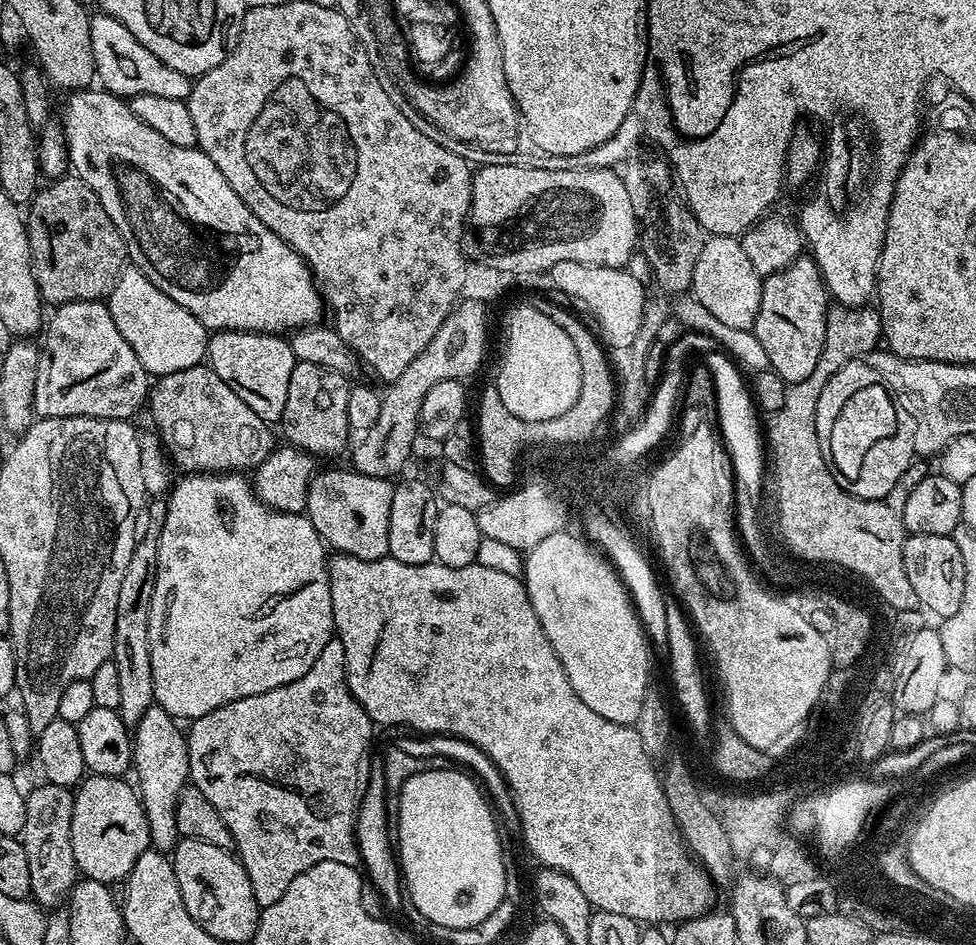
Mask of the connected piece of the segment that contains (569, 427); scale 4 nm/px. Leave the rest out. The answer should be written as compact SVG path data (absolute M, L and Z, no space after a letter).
M552 298L545 299L544 312L552 312L552 316L556 316L556 324L564 324L564 328L572 332L572 340L576 340L576 348L580 348L580 364L584 364L584 400L580 400L580 404L576 404L576 408L572 408L572 412L568 412L564 420L552 420L552 424L539 424L514 418L514 414L510 414L510 410L502 406L496 387L488 386L488 389L481 394L480 405L476 408L474 432L478 437L478 464L482 469L482 475L489 484L497 489L502 488L500 490L511 489L517 483L515 482L516 459L519 458L523 448L528 448L531 444L540 444L536 446L580 444L583 440L590 439L599 430L600 423L611 412L613 414L617 407L617 381L609 353L599 335L591 327L588 329L570 309L563 308Z

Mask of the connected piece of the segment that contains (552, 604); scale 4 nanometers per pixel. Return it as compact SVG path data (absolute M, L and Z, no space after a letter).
M559 530L528 550L522 573L524 588L534 606L534 614L538 614L538 622L542 622L542 630L546 630L546 638L550 638L550 646L554 646L566 670L570 686L574 686L574 694L578 694L594 714L610 718L610 722L635 725L642 711L643 696L650 689L650 641L637 616L636 605L616 569L587 539L579 538Z

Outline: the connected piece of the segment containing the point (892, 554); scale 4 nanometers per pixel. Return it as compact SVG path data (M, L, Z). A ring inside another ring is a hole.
M843 306L829 307L826 318L826 342L822 346L822 354L818 358L818 366L814 366L814 374L802 382L791 385L786 394L786 402L782 410L771 413L766 420L766 448L770 453L770 476L776 479L776 520L780 523L780 536L784 539L783 547L793 557L805 562L819 562L825 566L837 564L856 576L861 576L886 603L900 612L908 612L919 605L918 594L914 594L914 586L910 586L910 578L906 576L904 565L904 507L906 498L910 498L910 490L922 482L922 478L929 475L923 459L917 458L912 465L898 478L898 486L890 490L884 500L859 500L852 496L842 486L836 484L836 478L828 468L825 449L822 447L816 433L816 407L818 394L822 394L822 386L833 379L839 368L847 366L851 360L859 361L868 355L881 343L882 329L880 327L880 313L875 307L845 308Z

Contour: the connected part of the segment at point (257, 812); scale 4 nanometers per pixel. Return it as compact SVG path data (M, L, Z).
M339 638L326 642L322 654L314 662L314 666L310 666L310 670L302 674L302 678L278 686L274 690L266 690L266 694L238 698L234 702L218 706L218 710L210 710L210 714L191 721L189 728L192 729L187 729L186 735L190 784L206 796L207 801L218 810L219 817L229 827L235 855L240 857L246 870L246 878L250 878L250 890L254 890L254 898L260 903L261 908L274 906L274 902L278 902L278 898L286 894L286 886L290 886L290 882L294 882L298 874L310 870L310 866L318 866L318 862L346 862L346 866L351 868L360 864L360 851L356 845L356 815L370 778L372 760L370 755L368 756L368 751L372 748L374 725L366 710L352 697L352 691L348 689L346 650Z

